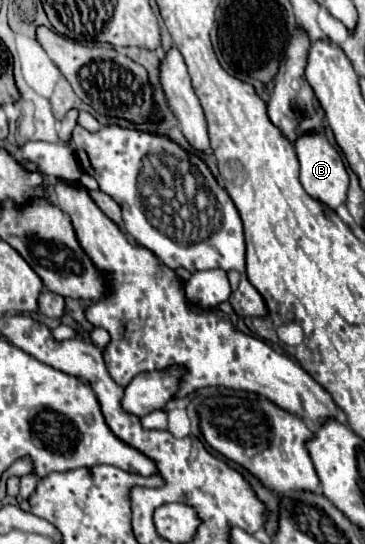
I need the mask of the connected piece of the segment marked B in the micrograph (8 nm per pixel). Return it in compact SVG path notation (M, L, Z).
M306 131L294 141L294 149L300 159L300 181L306 193L318 199L320 203L326 203L332 209L342 205L346 201L346 191L348 191L348 173L338 151L328 143L326 135L322 131Z

